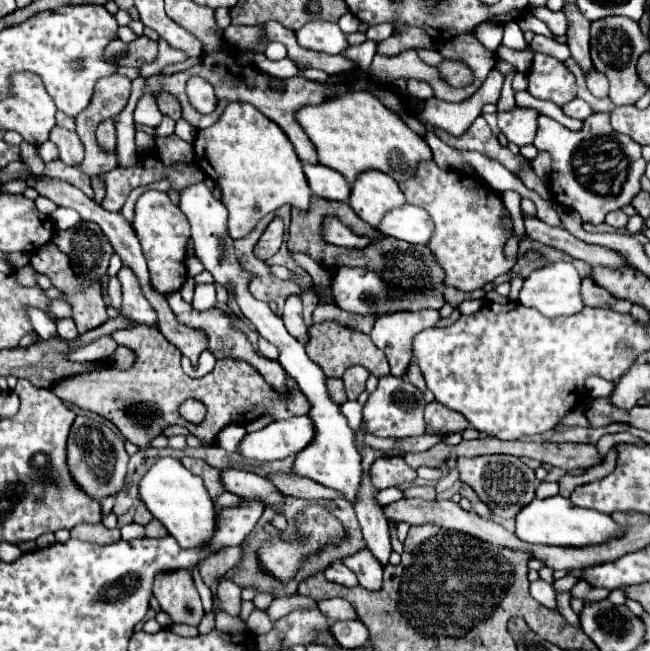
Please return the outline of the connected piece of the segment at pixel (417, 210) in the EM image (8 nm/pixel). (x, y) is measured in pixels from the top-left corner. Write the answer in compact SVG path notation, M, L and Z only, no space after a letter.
M406 204L386 214L378 230L384 236L394 236L410 244L428 244L434 234L434 222L424 208Z

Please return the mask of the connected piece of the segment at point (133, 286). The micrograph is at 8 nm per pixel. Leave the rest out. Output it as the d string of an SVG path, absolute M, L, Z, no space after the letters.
M122 266L118 272L118 280L122 284L122 294L124 294L124 302L122 302L122 314L138 324L146 324L146 326L155 326L157 324L157 314L151 307L150 302L140 294L140 282L136 278L136 274L128 268Z

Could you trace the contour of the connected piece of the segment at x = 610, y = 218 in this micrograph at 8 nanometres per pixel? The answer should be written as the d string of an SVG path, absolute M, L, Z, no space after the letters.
M614 210L606 216L606 224L614 226L614 228L622 228L622 226L626 226L626 222L628 222L628 216L622 210Z

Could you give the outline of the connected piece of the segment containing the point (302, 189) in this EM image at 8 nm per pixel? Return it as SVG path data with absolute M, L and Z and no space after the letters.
M232 102L214 126L198 130L194 152L200 168L222 192L222 204L230 212L228 232L234 240L250 234L260 218L282 204L290 204L300 210L310 208L314 194L302 172L302 162L296 156L292 142L276 122L268 120L250 104Z

